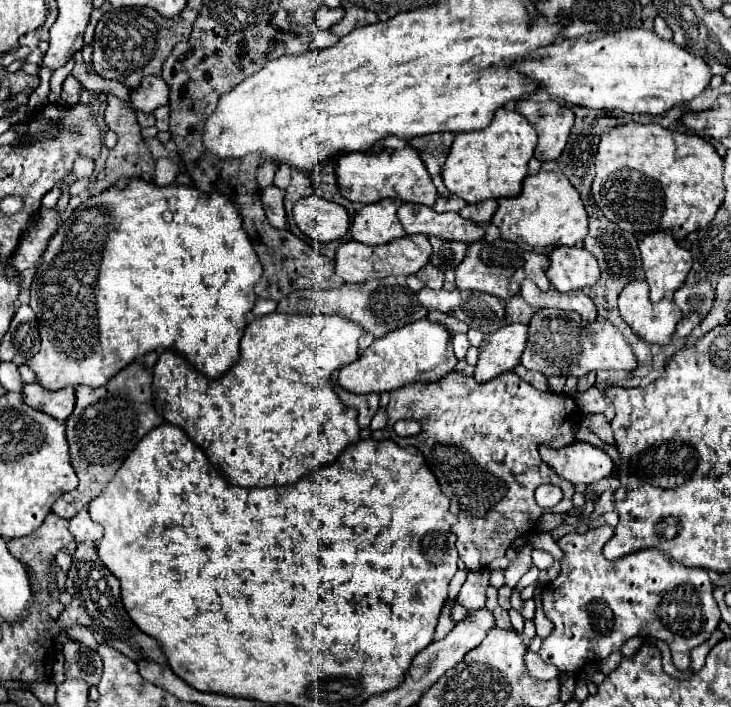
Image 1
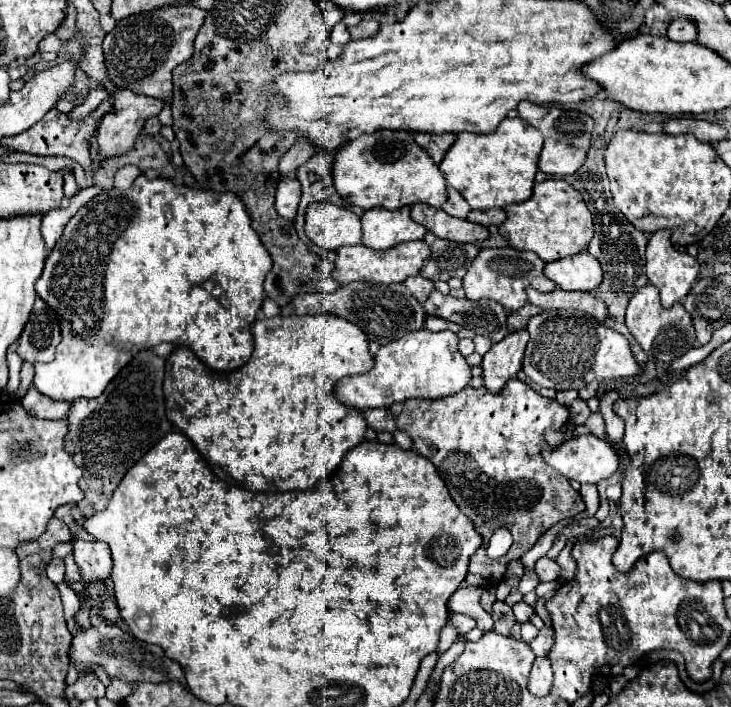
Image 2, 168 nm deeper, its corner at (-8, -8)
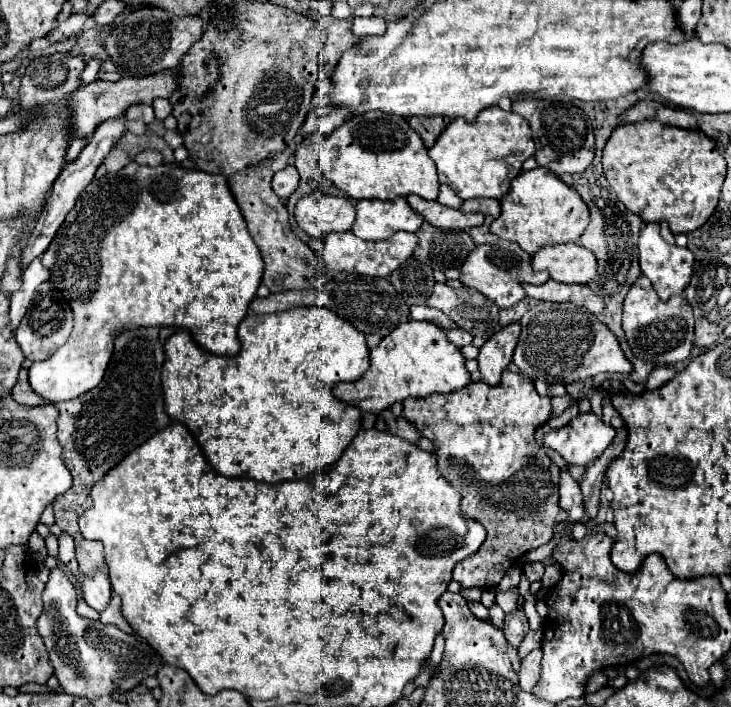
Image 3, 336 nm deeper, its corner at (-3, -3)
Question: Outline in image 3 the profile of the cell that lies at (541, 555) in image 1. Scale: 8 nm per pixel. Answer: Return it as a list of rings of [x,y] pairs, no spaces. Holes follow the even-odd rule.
[[[529,562],[525,564],[525,576],[531,580],[531,582],[539,582],[543,578],[543,572],[545,572],[545,564],[543,562]]]

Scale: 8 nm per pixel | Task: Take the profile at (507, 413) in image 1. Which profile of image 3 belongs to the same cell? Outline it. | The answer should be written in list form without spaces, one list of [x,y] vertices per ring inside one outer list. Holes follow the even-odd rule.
[[[509,370],[503,372],[499,386],[489,386],[485,382],[471,382],[469,386],[451,394],[403,400],[403,418],[411,422],[423,438],[435,442],[439,470],[453,466],[459,468],[463,480],[459,486],[459,492],[463,496],[461,512],[481,522],[487,530],[487,540],[483,542],[483,546],[473,556],[459,562],[453,570],[453,580],[457,580],[463,588],[497,586],[503,578],[503,572],[507,572],[515,560],[519,560],[525,552],[549,542],[553,536],[553,528],[557,524],[567,522],[569,518],[567,512],[559,508],[559,468],[547,458],[543,448],[533,440],[533,432],[549,420],[549,414],[551,414],[551,398],[539,396],[529,378],[525,378],[523,374],[513,374]],[[467,472],[473,472],[475,478],[469,480]],[[475,480],[479,482],[475,484]],[[497,484],[499,484],[499,498],[485,500],[483,488]]]

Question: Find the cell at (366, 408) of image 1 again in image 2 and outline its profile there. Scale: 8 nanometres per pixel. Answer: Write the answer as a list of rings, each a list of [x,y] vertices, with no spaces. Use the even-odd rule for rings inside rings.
[[[370,409],[364,413],[368,425],[374,429],[374,431],[390,431],[394,433],[398,427],[396,427],[396,421],[392,417],[392,413],[388,409]]]

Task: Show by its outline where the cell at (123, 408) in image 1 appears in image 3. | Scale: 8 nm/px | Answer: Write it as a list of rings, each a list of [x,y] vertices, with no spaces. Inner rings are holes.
[[[137,328],[131,332],[123,332],[115,340],[115,352],[101,384],[85,396],[79,396],[77,400],[55,404],[59,410],[57,436],[63,446],[63,462],[73,476],[73,486],[53,502],[55,524],[63,532],[73,536],[77,562],[83,572],[91,572],[101,564],[105,566],[103,544],[85,540],[77,526],[79,516],[93,504],[91,488],[129,452],[133,452],[153,434],[161,432],[171,424],[171,418],[165,414],[163,408],[163,390],[159,380],[161,366],[163,344],[159,342],[159,328]]]

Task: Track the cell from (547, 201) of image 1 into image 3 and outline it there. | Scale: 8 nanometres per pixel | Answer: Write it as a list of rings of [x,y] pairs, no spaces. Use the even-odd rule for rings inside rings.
[[[535,168],[521,172],[511,190],[501,198],[501,216],[491,222],[491,232],[503,240],[517,242],[525,252],[533,256],[537,248],[549,244],[579,242],[579,236],[589,224],[589,208],[573,186],[567,186],[547,168]]]

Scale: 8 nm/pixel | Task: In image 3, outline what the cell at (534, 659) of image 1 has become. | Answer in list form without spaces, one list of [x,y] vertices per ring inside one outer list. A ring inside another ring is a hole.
[[[537,648],[523,658],[521,670],[519,670],[519,684],[523,690],[531,690],[537,684],[537,680],[541,676],[541,656],[543,656],[543,652],[541,652],[541,648]]]

